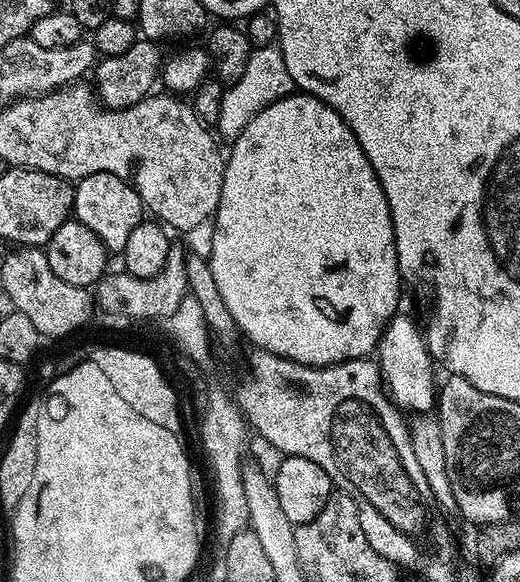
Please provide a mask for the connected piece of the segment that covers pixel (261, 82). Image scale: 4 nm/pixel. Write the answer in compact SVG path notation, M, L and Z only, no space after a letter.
M275 42L259 47L256 45L250 51L243 75L239 80L226 87L226 91L221 96L217 110L217 126L215 125L218 135L223 140L225 138L227 142L232 142L259 111L279 99L285 98L294 91L294 88L290 73L287 72L286 61L283 60L280 45Z

